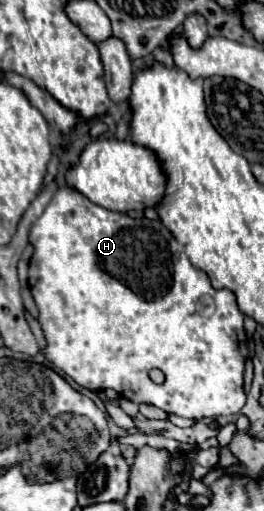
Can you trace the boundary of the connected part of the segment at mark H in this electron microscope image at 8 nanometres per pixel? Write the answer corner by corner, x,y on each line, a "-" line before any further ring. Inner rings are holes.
65,185
59,187
51,203
45,207
43,215
33,223
29,241
35,247
35,253
29,263
29,289
33,291
33,299
39,309
39,325
43,329
43,335
47,339
47,347
41,351
57,369
61,369
67,377
71,377
77,385
101,391
101,389
115,389
119,395
123,395
129,401
135,403
149,403
155,405
167,413
189,417
189,419
203,419
203,417
219,417
219,415
233,415
239,413
245,405
245,393
243,393
243,369
247,359
247,343
243,333
243,313
237,307
235,295
227,289
215,291
209,283
209,277
205,271
199,271
189,261
185,249
181,243
175,241
171,231
163,227
161,221
151,219
131,219
125,213
115,213
109,209
103,209
95,203
91,203
83,193
75,191
73,187
-
151,369
161,369
165,373
165,383
155,385
149,379

